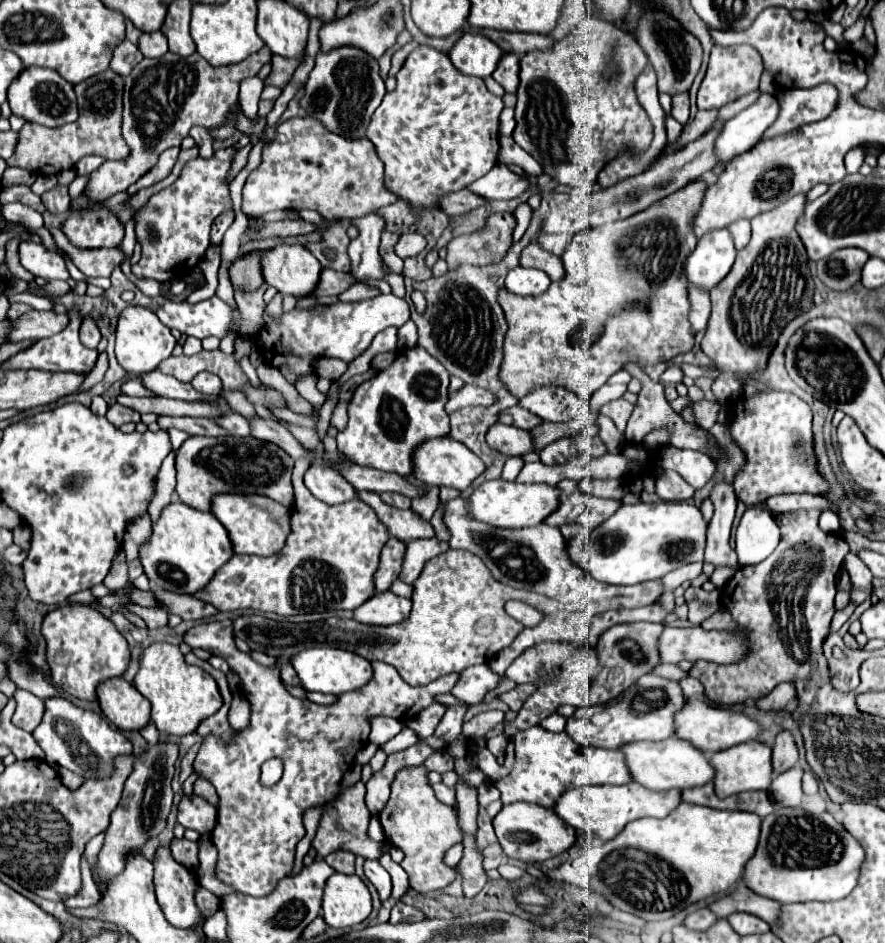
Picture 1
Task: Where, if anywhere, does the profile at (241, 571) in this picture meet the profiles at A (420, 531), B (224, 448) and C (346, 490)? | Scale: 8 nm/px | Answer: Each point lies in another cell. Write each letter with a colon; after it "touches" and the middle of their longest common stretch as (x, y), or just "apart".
A: touches (375, 514)
B: touches (292, 485)
C: touches (317, 497)

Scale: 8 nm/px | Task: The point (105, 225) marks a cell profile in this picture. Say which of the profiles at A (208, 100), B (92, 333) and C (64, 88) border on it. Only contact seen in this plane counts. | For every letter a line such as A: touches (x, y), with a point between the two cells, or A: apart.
A: touches (93, 197)
B: apart
C: apart

